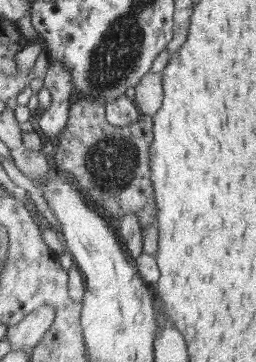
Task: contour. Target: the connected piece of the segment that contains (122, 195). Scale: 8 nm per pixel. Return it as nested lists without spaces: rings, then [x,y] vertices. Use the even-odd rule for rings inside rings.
[[[80,98],[71,107],[66,128],[58,135],[57,150],[54,152],[55,163],[58,172],[65,173],[74,179],[88,201],[96,204],[101,213],[106,212],[104,214],[106,219],[121,220],[127,214],[136,214],[145,229],[158,218],[156,188],[152,185],[151,180],[152,142],[154,142],[154,132],[152,132],[152,117],[150,115],[142,114],[138,121],[119,127],[107,121],[105,105],[100,106]]]

